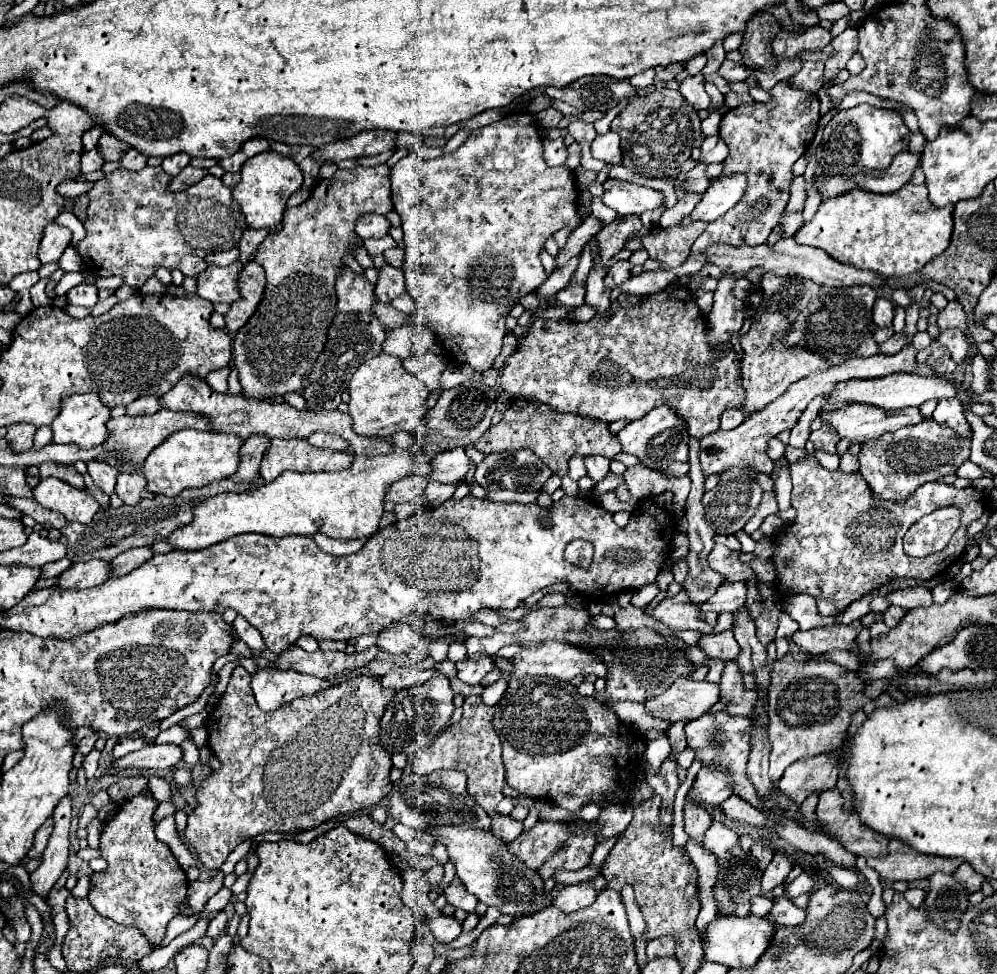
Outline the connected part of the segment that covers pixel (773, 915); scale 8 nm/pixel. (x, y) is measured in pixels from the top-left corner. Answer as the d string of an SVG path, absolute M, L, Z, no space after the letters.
M780 897L780 899L776 899L772 911L768 913L768 919L776 921L778 925L784 925L784 927L796 927L796 925L804 923L806 911L796 907L792 901Z

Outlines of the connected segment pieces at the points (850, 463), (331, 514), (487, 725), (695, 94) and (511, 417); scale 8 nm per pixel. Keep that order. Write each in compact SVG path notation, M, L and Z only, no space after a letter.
M844 453L842 457L840 457L840 469L846 473L858 473L858 459L854 457L854 455L850 455L850 453Z
M394 447L388 455L376 455L372 459L356 455L354 463L348 469L334 471L334 473L282 473L272 483L266 483L264 487L248 493L224 493L216 495L216 499L204 499L200 507L194 511L194 521L188 527L182 527L180 531L174 531L168 541L176 549L206 549L208 545L216 545L220 541L226 541L240 533L262 533L268 537L286 537L286 535L314 535L324 533L328 537L336 539L356 539L356 537L372 537L372 533L378 531L378 521L384 513L384 491L394 481L400 481L416 471L414 455Z
M466 697L464 705L464 715L458 723L446 727L440 733L440 739L436 739L436 743L432 747L428 747L426 751L422 751L416 757L416 765L412 765L412 769L416 771L416 775L430 775L432 771L438 769L454 769L454 771L462 771L468 779L468 793L474 797L476 805L480 805L488 815L492 815L492 833L502 839L504 843L514 841L520 833L522 833L522 823L514 821L510 815L508 817L498 817L496 815L496 805L504 799L502 789L506 785L506 777L504 777L504 765L502 765L502 749L500 749L500 739L494 733L492 727L492 717L494 717L494 709L484 705L480 697Z
M698 73L694 77L686 77L680 87L678 87L680 95L684 97L686 103L690 103L696 111L700 109L706 109L710 105L710 97L708 93L704 91L704 75Z
M520 399L510 405L502 421L490 427L478 439L474 447L482 453L506 451L506 449L532 449L548 465L548 469L558 477L568 475L568 461L574 455L580 455L580 457L602 455L602 457L614 459L622 451L622 445L618 443L616 435L608 431L608 423L592 419L592 417L576 415L576 413L558 413L546 403L538 407L530 407L526 401L520 401Z

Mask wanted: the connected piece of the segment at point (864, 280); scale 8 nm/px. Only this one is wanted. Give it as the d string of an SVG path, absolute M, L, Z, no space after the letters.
M780 239L774 245L762 243L756 247L742 245L742 247L732 247L732 245L712 245L704 251L706 263L712 263L720 269L730 269L736 273L746 273L754 267L760 267L764 273L774 273L774 275L802 275L806 279L812 279L818 285L828 285L828 287L852 287L852 285L870 285L870 287L882 287L886 285L886 279L880 279L874 271L860 271L856 267L846 267L842 263L836 263L830 255L816 247L806 247L798 245L794 239Z

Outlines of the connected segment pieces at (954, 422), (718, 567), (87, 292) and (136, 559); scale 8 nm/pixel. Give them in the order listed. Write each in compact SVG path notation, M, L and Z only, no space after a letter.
M942 399L932 415L932 419L942 425L942 427L950 427L956 431L958 437L962 439L970 439L972 437L972 429L964 417L964 411L962 411L962 403L960 399Z
M714 545L714 549L708 555L708 565L714 571L718 571L722 577L746 583L746 581L754 579L756 575L752 571L752 567L742 563L738 557L740 557L740 553L734 553L724 545Z
M80 283L68 291L68 303L80 307L94 307L98 303L98 289L92 283Z
M134 547L134 549L128 549L124 553L120 553L110 565L112 565L112 577L120 577L120 575L126 575L130 571L134 571L136 567L140 567L144 561L152 559L154 553L152 553L152 547Z

